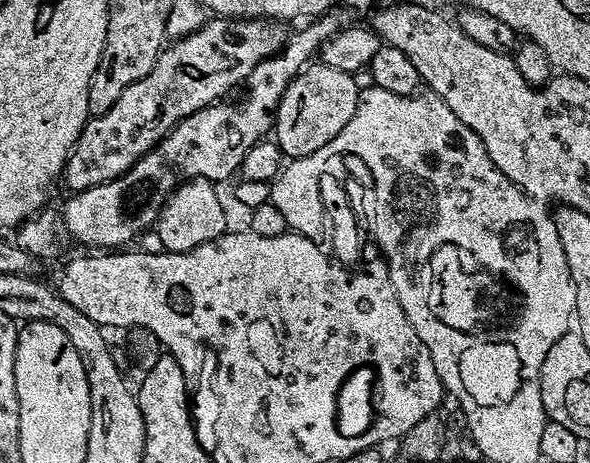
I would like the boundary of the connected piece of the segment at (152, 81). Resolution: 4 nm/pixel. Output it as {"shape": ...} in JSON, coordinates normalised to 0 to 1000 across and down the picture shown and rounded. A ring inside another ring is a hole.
{"shape":[[[358,39],[342,50],[331,69],[285,93],[271,112],[259,151],[246,160],[219,194],[208,197],[205,212],[178,238],[175,251],[154,251],[131,298],[120,341],[114,348],[110,391],[120,404],[122,417],[142,415],[147,406],[171,402],[186,389],[197,389],[205,376],[222,369],[222,361],[246,330],[259,324],[266,307],[273,307],[320,246],[351,233],[356,225],[376,218],[390,190],[403,192],[417,175],[419,162],[449,125],[466,119],[478,106],[490,69],[469,43],[402,43],[397,39]]]}

